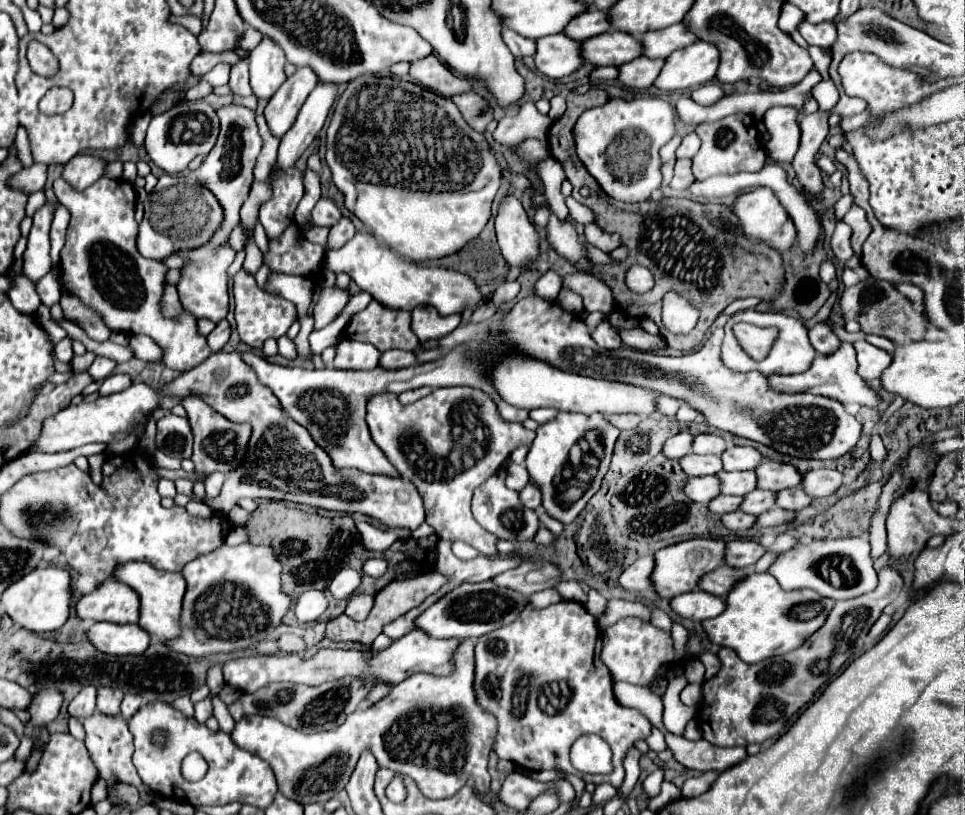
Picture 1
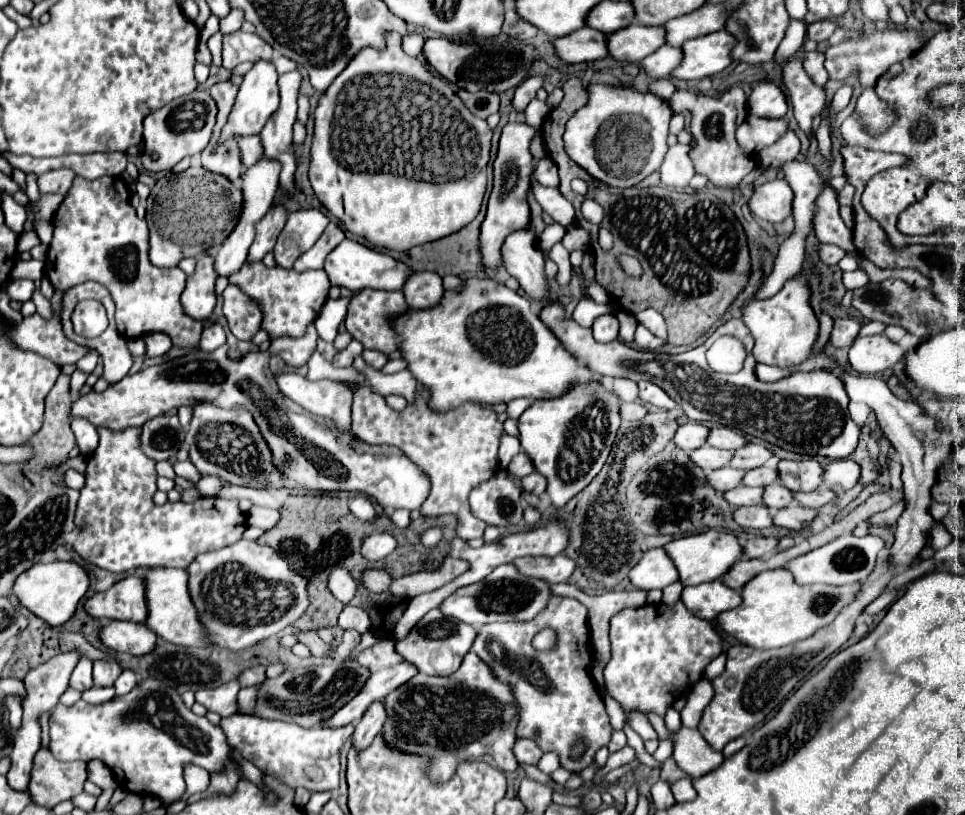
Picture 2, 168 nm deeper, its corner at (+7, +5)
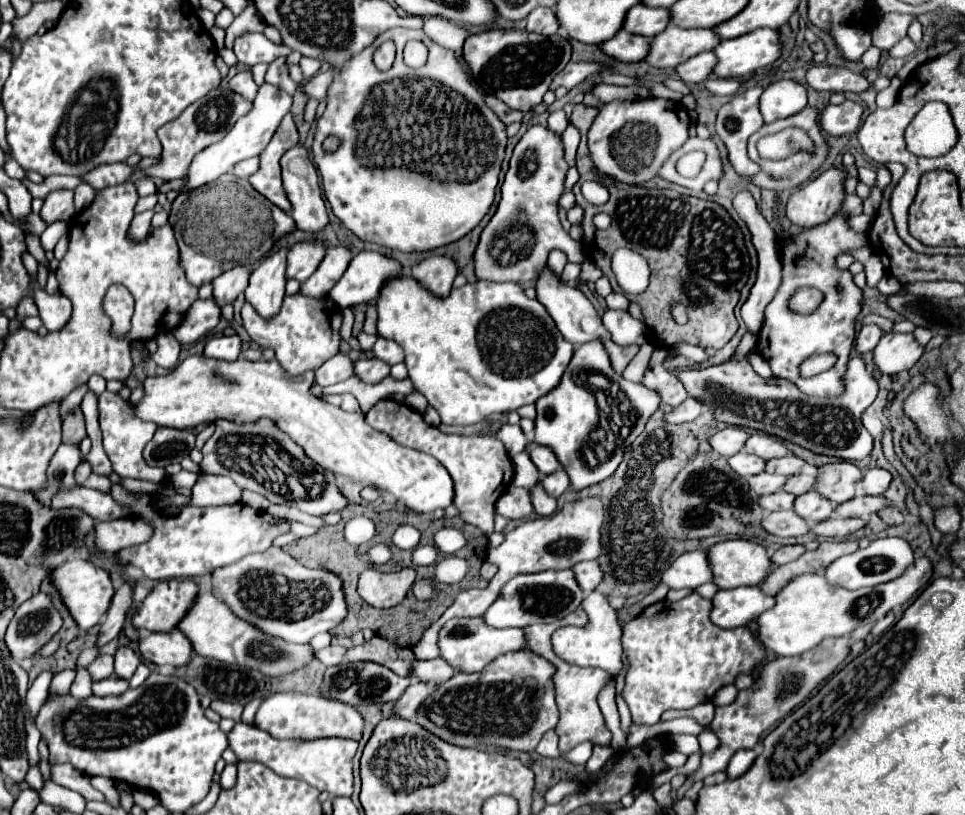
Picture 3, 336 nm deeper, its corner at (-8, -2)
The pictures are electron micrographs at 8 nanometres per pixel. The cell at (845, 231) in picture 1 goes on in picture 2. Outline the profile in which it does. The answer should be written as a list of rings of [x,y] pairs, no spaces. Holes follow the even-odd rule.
[[[822,244],[820,246],[820,260],[824,264],[828,264],[828,266],[838,264],[844,256],[846,256],[846,252],[842,248],[838,248],[838,246],[832,246],[832,244]]]

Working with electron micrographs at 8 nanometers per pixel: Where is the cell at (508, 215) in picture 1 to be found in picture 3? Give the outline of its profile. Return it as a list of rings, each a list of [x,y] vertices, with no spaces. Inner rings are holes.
[[[545,267],[543,275],[539,275],[535,279],[535,291],[537,291],[537,301],[541,305],[545,305],[545,309],[553,317],[557,329],[561,331],[561,335],[569,343],[573,343],[577,347],[577,345],[583,345],[583,343],[593,341],[593,339],[605,339],[607,331],[605,331],[605,327],[601,323],[601,317],[597,315],[595,307],[591,305],[591,301],[579,289],[567,287],[565,283],[561,283],[559,275],[555,275],[549,267]]]

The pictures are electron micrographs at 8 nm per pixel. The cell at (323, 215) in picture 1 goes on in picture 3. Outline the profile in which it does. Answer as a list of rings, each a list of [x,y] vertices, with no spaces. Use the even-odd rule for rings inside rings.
[[[317,239],[295,243],[287,253],[287,277],[293,277],[301,283],[307,281],[323,261],[327,249],[329,245]]]

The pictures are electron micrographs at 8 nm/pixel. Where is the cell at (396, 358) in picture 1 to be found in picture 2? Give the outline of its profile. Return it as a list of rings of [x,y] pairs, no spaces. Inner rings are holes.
[[[364,350],[364,352],[362,352],[362,358],[364,358],[364,362],[366,362],[368,366],[372,366],[372,368],[376,368],[376,370],[380,370],[380,368],[388,362],[388,356],[386,356],[386,354],[380,354],[380,352],[376,352],[376,350]]]

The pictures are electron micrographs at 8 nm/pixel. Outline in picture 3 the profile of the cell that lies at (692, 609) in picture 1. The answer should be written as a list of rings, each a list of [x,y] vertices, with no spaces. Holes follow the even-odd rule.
[[[739,587],[717,591],[711,603],[711,623],[723,629],[731,629],[751,623],[757,615],[771,609],[775,599],[765,595],[759,587]]]

